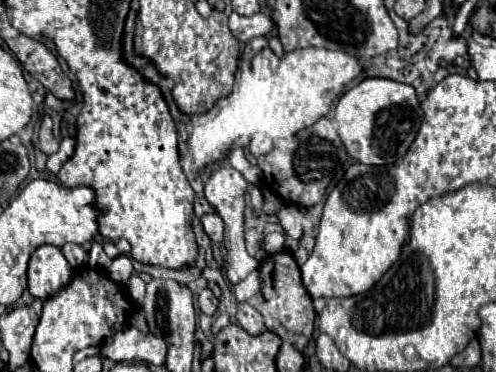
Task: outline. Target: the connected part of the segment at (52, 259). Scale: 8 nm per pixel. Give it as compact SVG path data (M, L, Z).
M41 246L29 260L29 292L35 298L47 300L71 282L73 270L59 248Z

